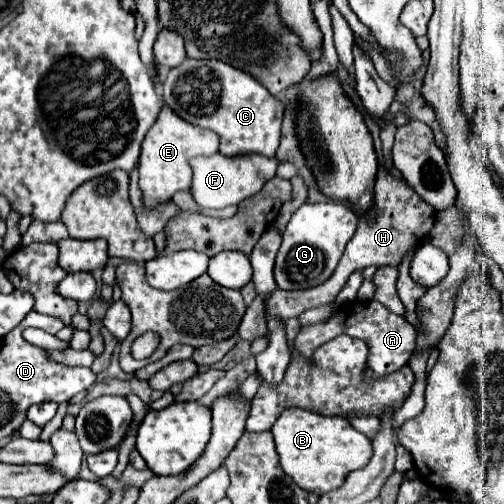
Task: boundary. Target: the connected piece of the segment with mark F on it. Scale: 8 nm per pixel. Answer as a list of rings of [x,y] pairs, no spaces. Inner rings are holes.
[[[218,152],[212,156],[198,156],[192,158],[192,170],[194,170],[194,180],[192,180],[192,196],[200,208],[226,208],[226,206],[236,206],[248,196],[254,196],[260,192],[260,188],[266,184],[266,180],[276,176],[278,160],[272,158],[268,160],[266,156],[240,156],[240,160],[228,160],[228,156],[220,156]]]

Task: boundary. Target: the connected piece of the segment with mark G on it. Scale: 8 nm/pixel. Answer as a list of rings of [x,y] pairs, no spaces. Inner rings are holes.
[[[316,202],[302,204],[290,218],[284,240],[274,264],[274,280],[282,290],[302,290],[322,284],[332,276],[344,254],[346,244],[354,236],[358,226],[358,214],[344,204],[336,202]]]

